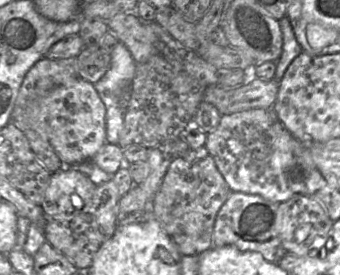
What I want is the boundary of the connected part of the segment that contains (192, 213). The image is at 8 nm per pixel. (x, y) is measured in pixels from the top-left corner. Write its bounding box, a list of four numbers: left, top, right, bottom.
[153,147,231,255]

